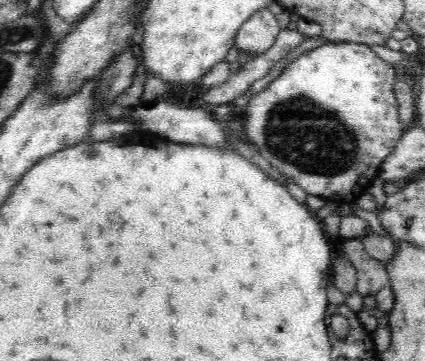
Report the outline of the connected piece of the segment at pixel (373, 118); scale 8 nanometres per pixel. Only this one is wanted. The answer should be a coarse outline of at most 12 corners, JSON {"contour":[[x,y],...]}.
{"contour":[[322,44],[245,106],[248,142],[352,204],[406,129],[396,71]]}

